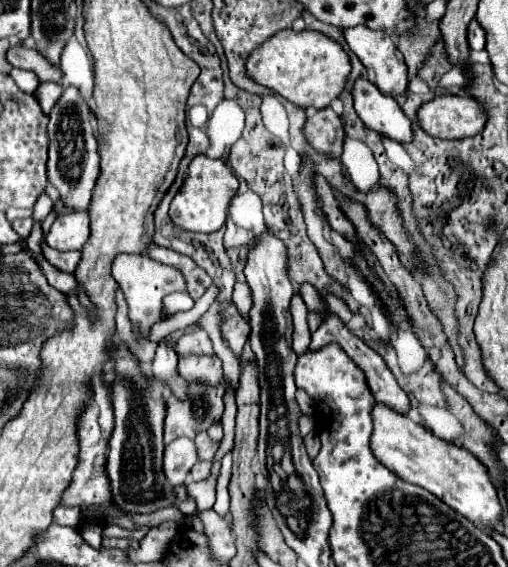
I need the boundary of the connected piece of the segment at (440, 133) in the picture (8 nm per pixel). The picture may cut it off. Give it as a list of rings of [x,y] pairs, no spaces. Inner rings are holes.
[[[444,95],[424,103],[418,111],[422,129],[440,139],[464,139],[480,133],[488,121],[484,105],[476,97]]]

